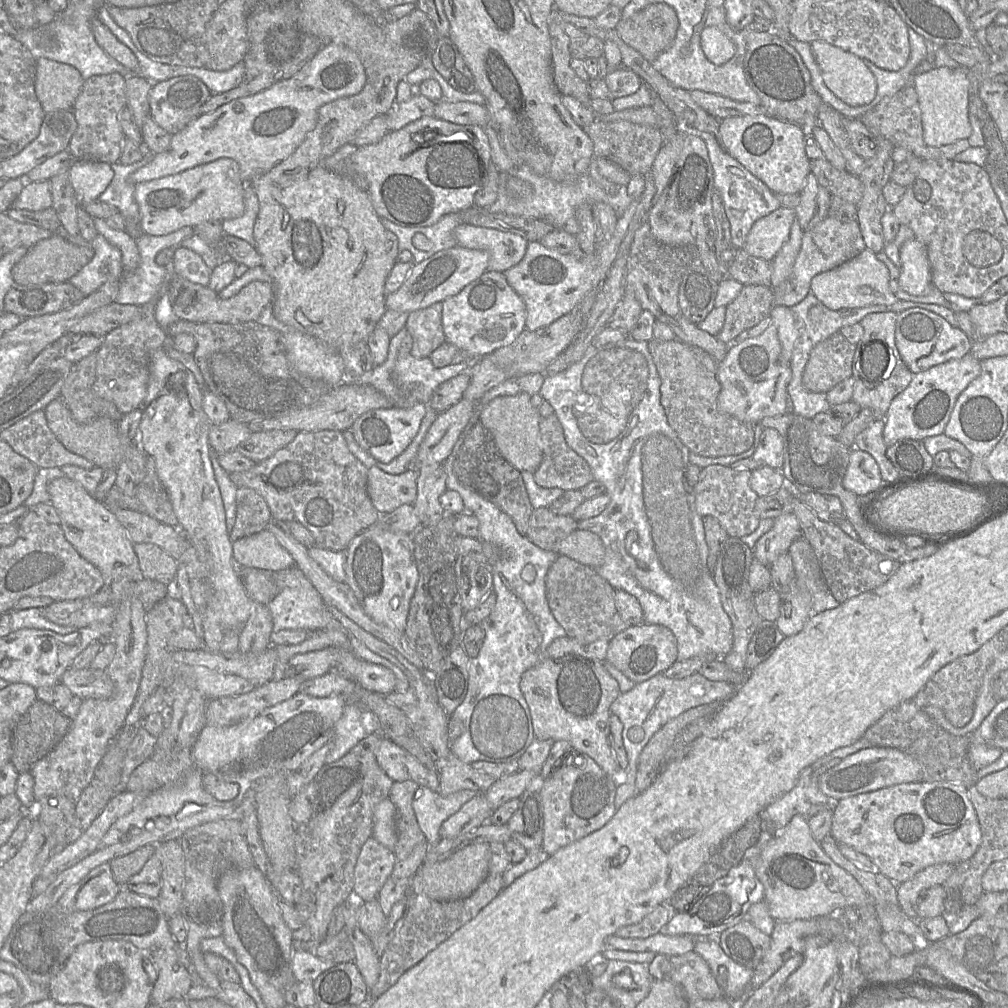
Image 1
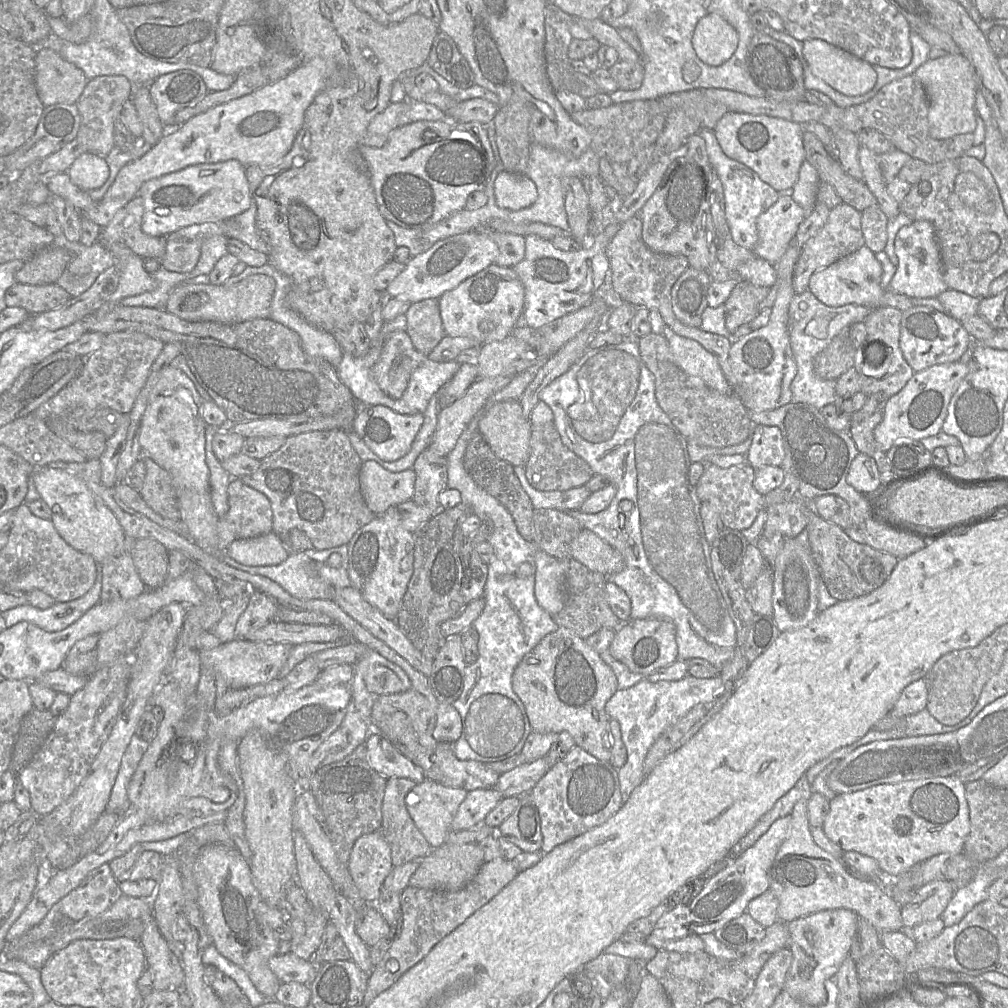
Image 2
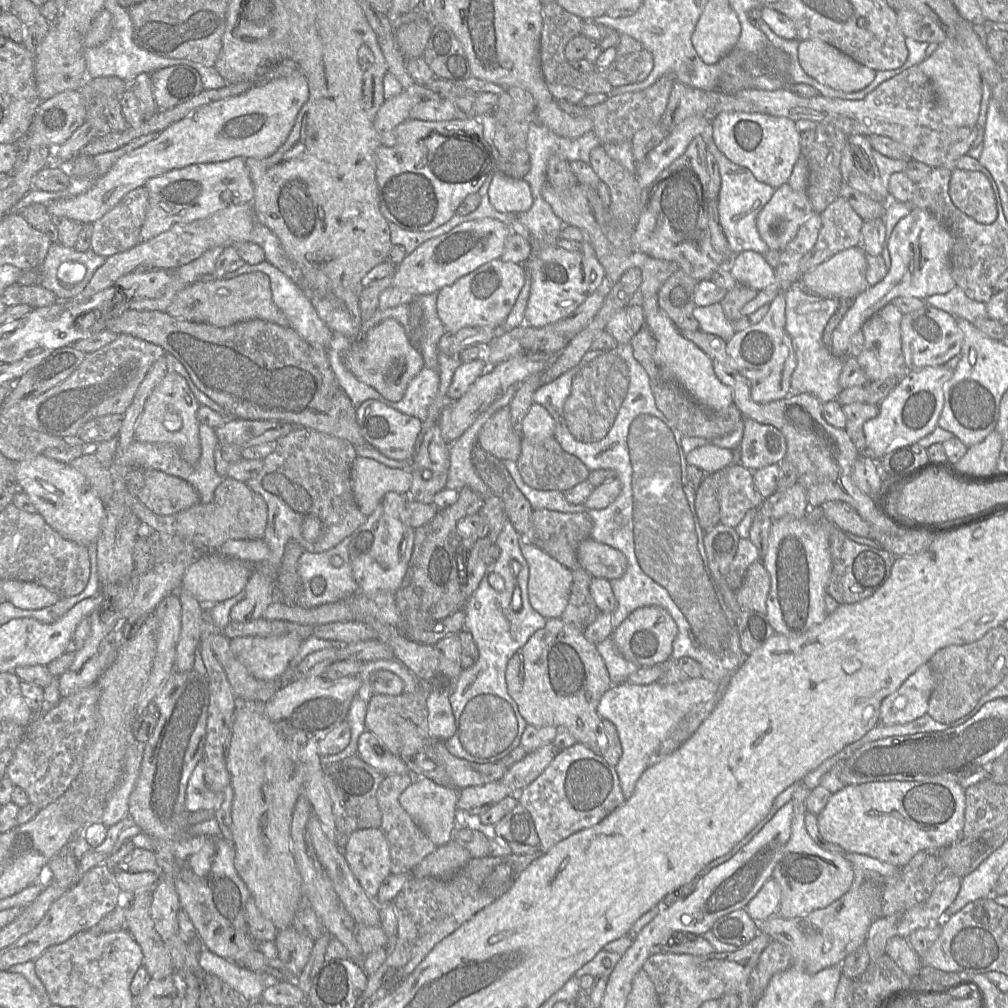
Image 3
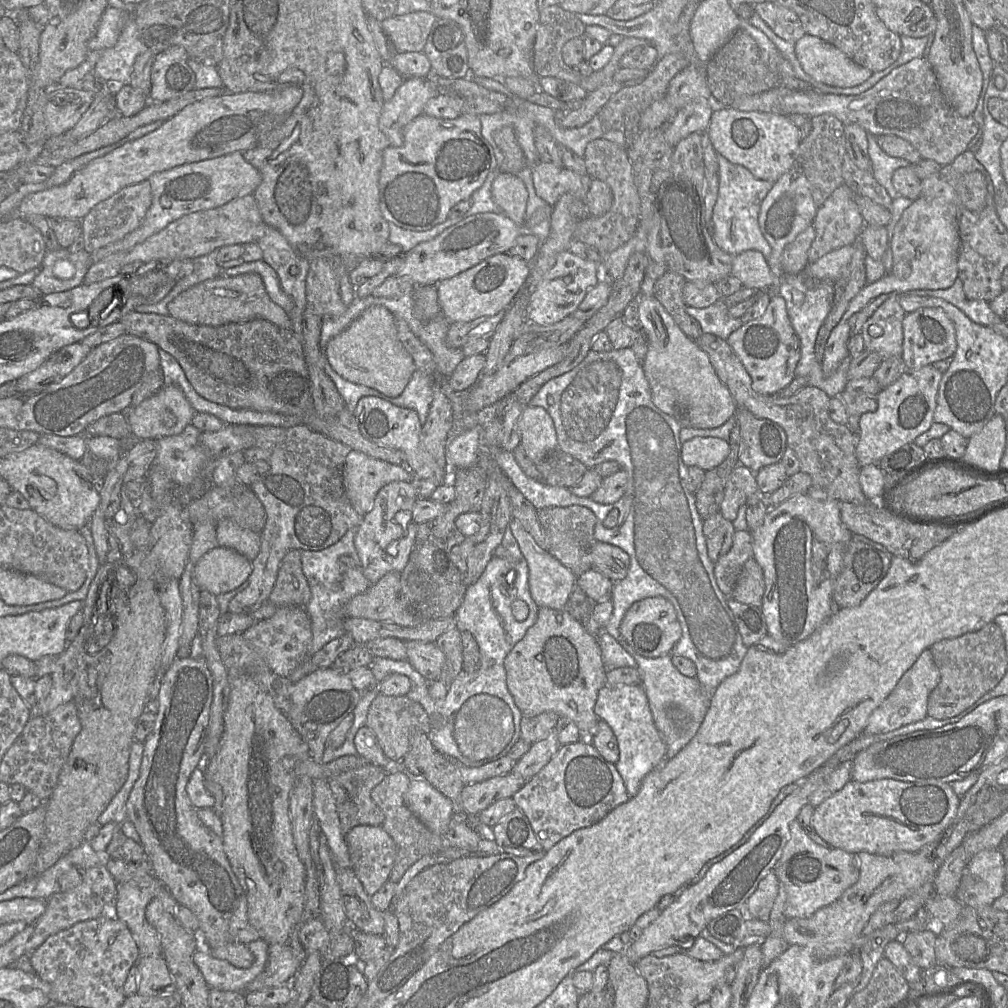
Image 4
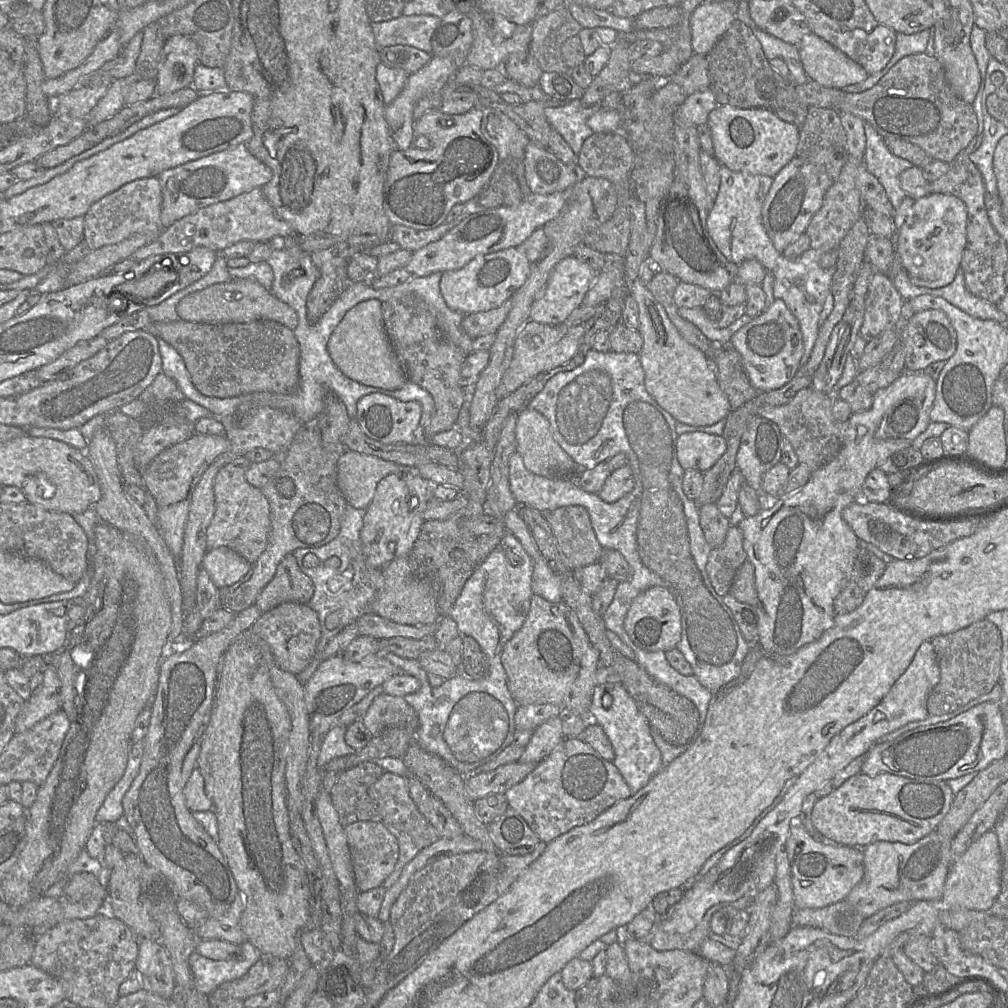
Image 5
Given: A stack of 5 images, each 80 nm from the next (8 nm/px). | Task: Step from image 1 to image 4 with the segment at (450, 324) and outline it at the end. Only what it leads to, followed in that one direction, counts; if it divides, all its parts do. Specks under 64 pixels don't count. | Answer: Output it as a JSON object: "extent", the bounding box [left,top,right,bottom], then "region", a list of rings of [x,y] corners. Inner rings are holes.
{"extent":[437,253,530,323],"region":[[[509,253],[487,257],[468,270],[437,284],[441,313],[450,323],[493,316],[509,308],[529,273],[530,264]]]}

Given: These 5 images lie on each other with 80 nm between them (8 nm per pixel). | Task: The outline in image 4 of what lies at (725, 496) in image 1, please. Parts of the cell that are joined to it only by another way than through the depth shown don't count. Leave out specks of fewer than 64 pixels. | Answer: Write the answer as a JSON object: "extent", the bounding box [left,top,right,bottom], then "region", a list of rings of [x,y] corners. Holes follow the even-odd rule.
{"extent":[719,464,759,522],"region":[[[739,464],[728,478],[719,512],[732,522],[737,517],[739,508],[755,494],[759,494],[756,474]]]}

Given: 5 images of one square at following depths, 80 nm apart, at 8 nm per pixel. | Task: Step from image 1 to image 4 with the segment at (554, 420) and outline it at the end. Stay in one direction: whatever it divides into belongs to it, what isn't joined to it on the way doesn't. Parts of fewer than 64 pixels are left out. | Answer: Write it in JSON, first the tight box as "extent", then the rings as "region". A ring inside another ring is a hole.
{"extent":[513,444,588,489],"region":[[[521,444],[513,451],[513,455],[528,477],[549,486],[569,489],[578,483],[588,470],[586,465],[559,448],[539,462],[530,460]]]}

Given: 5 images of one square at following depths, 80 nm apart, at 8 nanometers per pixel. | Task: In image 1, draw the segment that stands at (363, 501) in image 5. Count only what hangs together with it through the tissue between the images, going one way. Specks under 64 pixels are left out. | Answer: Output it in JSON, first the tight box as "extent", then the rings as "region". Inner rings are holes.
{"extent":[367,466,417,515],"region":[[[372,466],[368,468],[367,475],[369,497],[381,515],[392,512],[402,505],[414,504],[417,498],[416,469],[409,468],[401,474],[392,475],[377,466]]]}

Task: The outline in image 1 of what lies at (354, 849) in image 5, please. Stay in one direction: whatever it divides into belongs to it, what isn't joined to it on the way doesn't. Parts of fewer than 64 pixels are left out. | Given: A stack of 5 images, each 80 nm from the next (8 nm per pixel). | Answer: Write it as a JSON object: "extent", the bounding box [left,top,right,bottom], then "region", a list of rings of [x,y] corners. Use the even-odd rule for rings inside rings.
{"extent":[352,836,397,903],"region":[[[371,836],[362,846],[355,865],[352,896],[359,903],[376,899],[397,861],[390,849]]]}

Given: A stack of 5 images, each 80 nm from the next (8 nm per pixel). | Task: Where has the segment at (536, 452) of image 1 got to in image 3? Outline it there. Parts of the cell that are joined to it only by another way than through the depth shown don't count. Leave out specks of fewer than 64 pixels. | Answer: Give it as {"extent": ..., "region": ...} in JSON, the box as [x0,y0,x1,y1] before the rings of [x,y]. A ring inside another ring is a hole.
{"extent":[478,406,522,461],"region":[[[509,406],[498,410],[480,429],[478,442],[499,460],[517,461],[522,438],[513,429]]]}

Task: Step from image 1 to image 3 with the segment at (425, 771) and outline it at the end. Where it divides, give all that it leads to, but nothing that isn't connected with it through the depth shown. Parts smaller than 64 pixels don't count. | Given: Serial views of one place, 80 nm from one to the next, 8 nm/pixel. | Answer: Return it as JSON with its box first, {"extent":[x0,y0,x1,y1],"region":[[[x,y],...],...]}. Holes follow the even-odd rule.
{"extent":[357,731,409,776],"region":[[[364,731],[358,740],[357,755],[384,776],[409,774],[408,767],[399,755],[394,755],[372,732]]]}

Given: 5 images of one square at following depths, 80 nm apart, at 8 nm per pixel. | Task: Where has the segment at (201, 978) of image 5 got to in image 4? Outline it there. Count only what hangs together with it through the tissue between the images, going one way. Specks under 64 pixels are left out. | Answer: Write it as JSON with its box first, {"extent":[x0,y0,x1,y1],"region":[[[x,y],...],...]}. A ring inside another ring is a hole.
{"extent":[193,939,269,993],"region":[[[259,939],[246,944],[254,956],[254,961],[249,968],[237,968],[229,962],[214,958],[208,949],[200,946],[193,955],[193,961],[202,973],[209,989],[245,993],[247,986],[265,968],[269,944]]]}

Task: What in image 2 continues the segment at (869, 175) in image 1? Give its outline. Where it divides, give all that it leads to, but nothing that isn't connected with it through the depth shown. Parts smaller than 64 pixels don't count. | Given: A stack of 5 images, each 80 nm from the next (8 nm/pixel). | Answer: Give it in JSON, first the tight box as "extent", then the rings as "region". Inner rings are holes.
{"extent":[861,204,888,252],"region":[[[878,204],[861,212],[861,226],[865,245],[873,252],[884,251],[887,242],[888,218]]]}

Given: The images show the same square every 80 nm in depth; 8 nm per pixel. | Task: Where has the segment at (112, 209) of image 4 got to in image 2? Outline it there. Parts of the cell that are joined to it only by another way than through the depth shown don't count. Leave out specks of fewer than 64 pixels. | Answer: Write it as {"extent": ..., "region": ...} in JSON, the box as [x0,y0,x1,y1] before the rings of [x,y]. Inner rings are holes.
{"extent":[98,195,165,260],"region":[[[136,195],[118,210],[110,223],[103,227],[98,241],[109,249],[114,243],[121,243],[142,258],[161,260],[165,255],[165,237],[152,237],[142,229],[144,201]]]}

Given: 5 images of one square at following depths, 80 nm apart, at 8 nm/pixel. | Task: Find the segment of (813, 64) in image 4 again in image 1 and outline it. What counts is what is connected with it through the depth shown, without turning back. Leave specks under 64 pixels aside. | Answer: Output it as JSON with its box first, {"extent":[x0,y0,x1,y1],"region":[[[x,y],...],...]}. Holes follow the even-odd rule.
{"extent":[810,41,875,107],"region":[[[813,41],[810,45],[826,86],[837,98],[853,107],[869,104],[874,99],[875,76],[860,57],[825,41]]]}

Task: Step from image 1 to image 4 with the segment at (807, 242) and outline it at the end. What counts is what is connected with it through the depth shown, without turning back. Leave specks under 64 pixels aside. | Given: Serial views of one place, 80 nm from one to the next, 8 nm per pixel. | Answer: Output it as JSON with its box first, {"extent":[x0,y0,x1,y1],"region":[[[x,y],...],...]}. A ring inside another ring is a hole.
{"extent":[808,183,865,264],"region":[[[843,183],[818,208],[812,222],[815,239],[808,253],[812,264],[827,253],[852,245],[865,223],[854,200],[853,191]]]}

